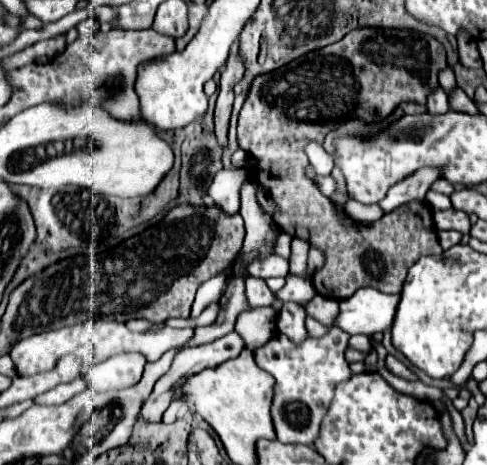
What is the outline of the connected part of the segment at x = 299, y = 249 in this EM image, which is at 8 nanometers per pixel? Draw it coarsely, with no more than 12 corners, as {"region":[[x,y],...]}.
{"region":[[291,241],[291,271],[305,277],[309,243]]}

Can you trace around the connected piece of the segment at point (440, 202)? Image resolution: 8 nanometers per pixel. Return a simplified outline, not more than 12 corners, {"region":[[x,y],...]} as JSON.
{"region":[[429,191],[425,197],[433,211],[449,209],[449,197]]}

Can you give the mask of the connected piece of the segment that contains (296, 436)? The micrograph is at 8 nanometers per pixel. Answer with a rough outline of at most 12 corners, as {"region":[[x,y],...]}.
{"region":[[331,327],[255,349],[275,379],[281,443],[313,443],[351,375],[351,335]]}

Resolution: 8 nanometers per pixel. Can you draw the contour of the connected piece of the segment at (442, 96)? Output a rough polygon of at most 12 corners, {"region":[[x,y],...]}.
{"region":[[443,87],[427,97],[429,113],[449,111],[447,93]]}

